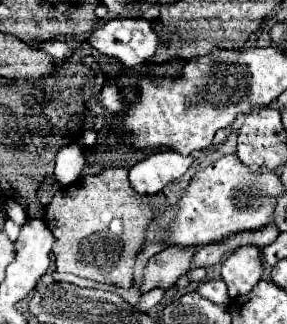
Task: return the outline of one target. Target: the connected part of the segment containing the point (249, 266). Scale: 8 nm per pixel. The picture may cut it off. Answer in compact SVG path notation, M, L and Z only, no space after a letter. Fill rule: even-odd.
M256 246L234 250L222 264L222 280L226 284L256 284L262 278L262 258Z

